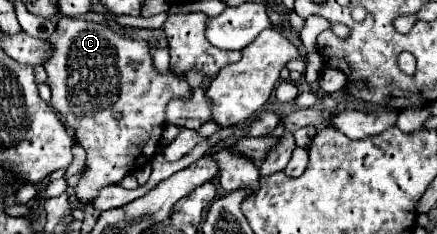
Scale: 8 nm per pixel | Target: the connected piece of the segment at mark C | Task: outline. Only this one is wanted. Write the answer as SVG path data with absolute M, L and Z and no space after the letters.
M62 17L58 21L58 29L48 37L48 43L52 45L52 55L44 61L44 69L48 73L48 85L52 89L50 107L66 119L66 125L74 131L74 139L84 147L88 155L88 169L82 173L80 183L74 187L76 197L82 203L88 203L98 195L98 189L120 183L122 177L130 173L130 169L136 171L154 157L164 129L166 103L172 97L188 97L192 89L172 71L160 75L154 69L150 45L146 41L134 41L125 35L118 35L106 23Z

